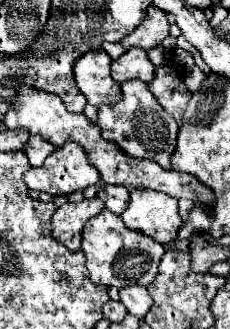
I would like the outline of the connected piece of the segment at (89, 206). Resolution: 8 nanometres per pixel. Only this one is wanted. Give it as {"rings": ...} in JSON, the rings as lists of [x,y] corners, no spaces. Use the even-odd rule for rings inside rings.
{"rings":[[[84,198],[82,202],[66,202],[54,212],[52,218],[52,234],[58,238],[68,250],[80,250],[82,228],[84,224],[104,210],[104,202],[100,198]]]}

